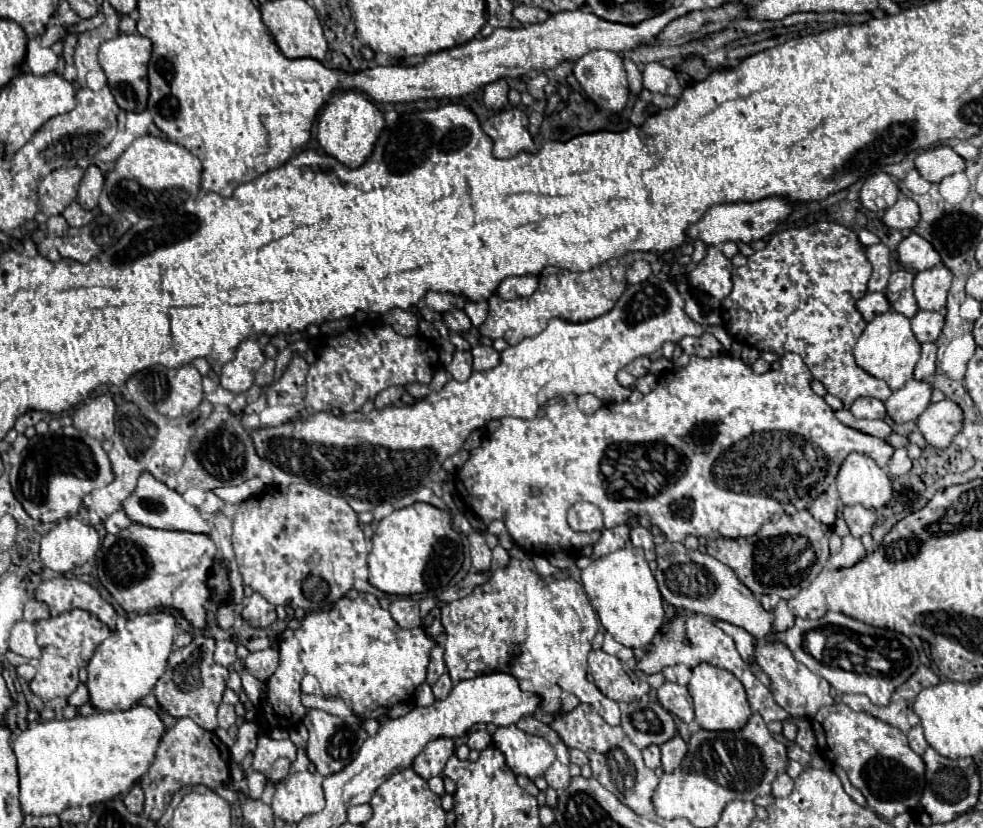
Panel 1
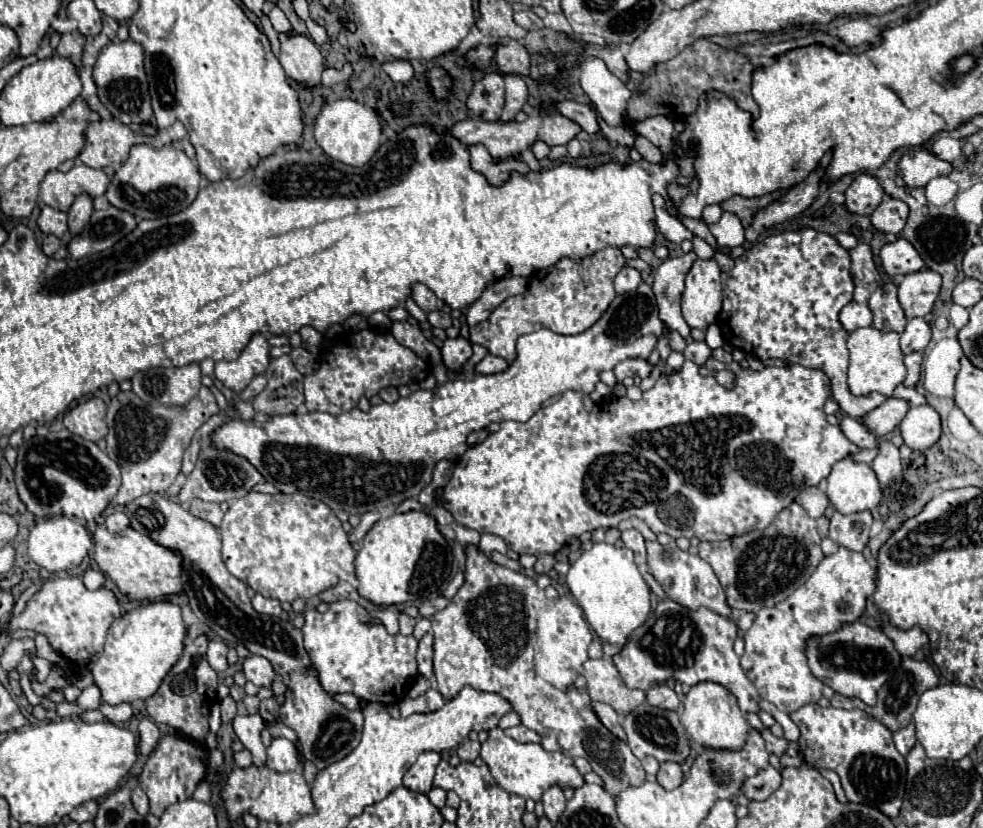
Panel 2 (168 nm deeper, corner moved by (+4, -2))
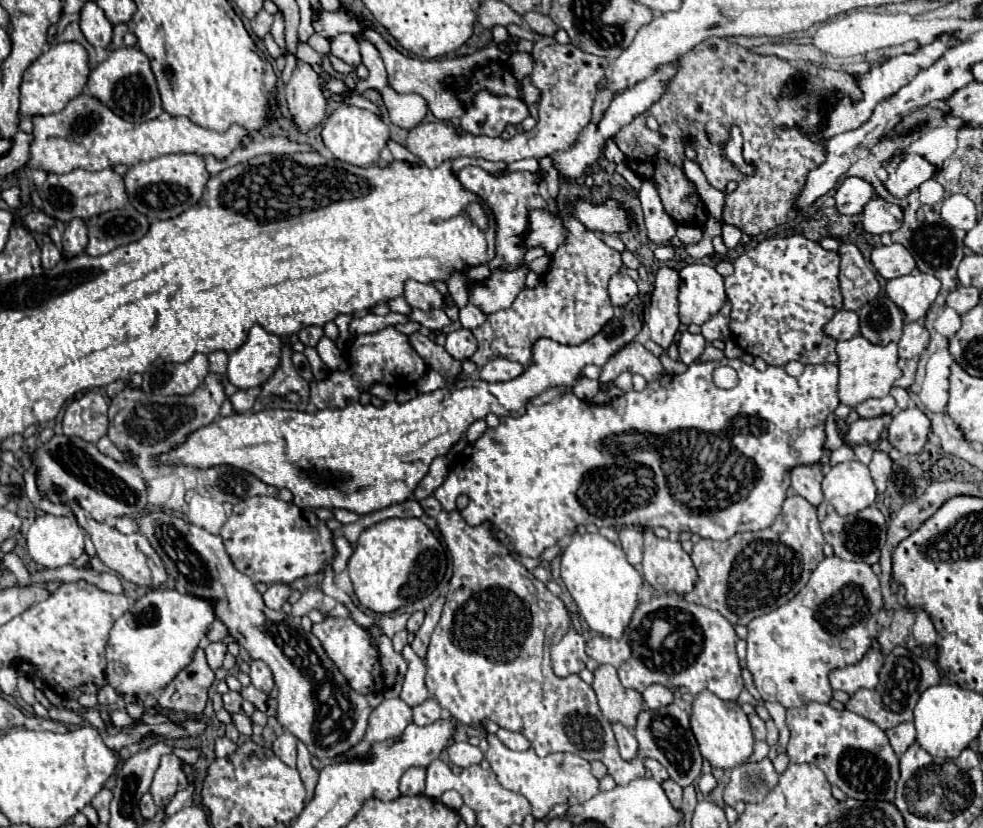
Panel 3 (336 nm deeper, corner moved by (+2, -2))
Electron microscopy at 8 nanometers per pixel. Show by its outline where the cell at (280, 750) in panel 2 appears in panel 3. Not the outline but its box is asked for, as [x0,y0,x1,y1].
[271,732,297,768]

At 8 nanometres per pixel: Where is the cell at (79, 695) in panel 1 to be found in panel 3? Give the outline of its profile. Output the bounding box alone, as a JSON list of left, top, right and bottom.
[97,684,119,706]

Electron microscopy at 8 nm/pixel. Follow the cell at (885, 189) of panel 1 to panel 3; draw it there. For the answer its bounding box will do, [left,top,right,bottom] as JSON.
[835,176,875,216]

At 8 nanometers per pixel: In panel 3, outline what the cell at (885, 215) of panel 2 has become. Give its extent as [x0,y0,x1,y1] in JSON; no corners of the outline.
[863,198,903,234]

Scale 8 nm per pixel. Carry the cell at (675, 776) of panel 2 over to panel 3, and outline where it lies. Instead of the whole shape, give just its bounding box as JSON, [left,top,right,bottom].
[663,778,683,808]

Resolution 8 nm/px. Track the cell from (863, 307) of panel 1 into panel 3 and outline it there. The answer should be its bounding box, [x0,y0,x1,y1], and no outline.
[825,310,859,340]

